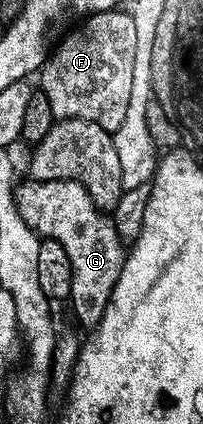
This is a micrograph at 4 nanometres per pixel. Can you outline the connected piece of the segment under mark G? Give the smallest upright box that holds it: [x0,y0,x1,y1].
[16,178,127,326]

